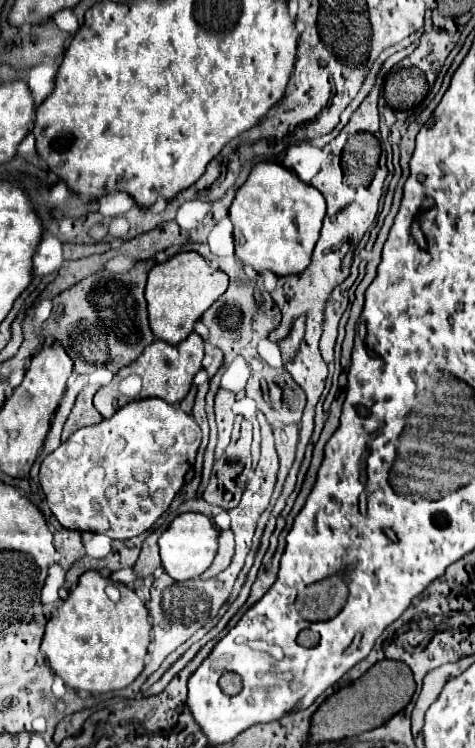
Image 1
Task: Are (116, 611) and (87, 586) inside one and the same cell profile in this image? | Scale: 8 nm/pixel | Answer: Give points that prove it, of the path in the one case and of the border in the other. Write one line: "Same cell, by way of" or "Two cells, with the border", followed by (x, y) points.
Same cell, by way of (100, 602)

